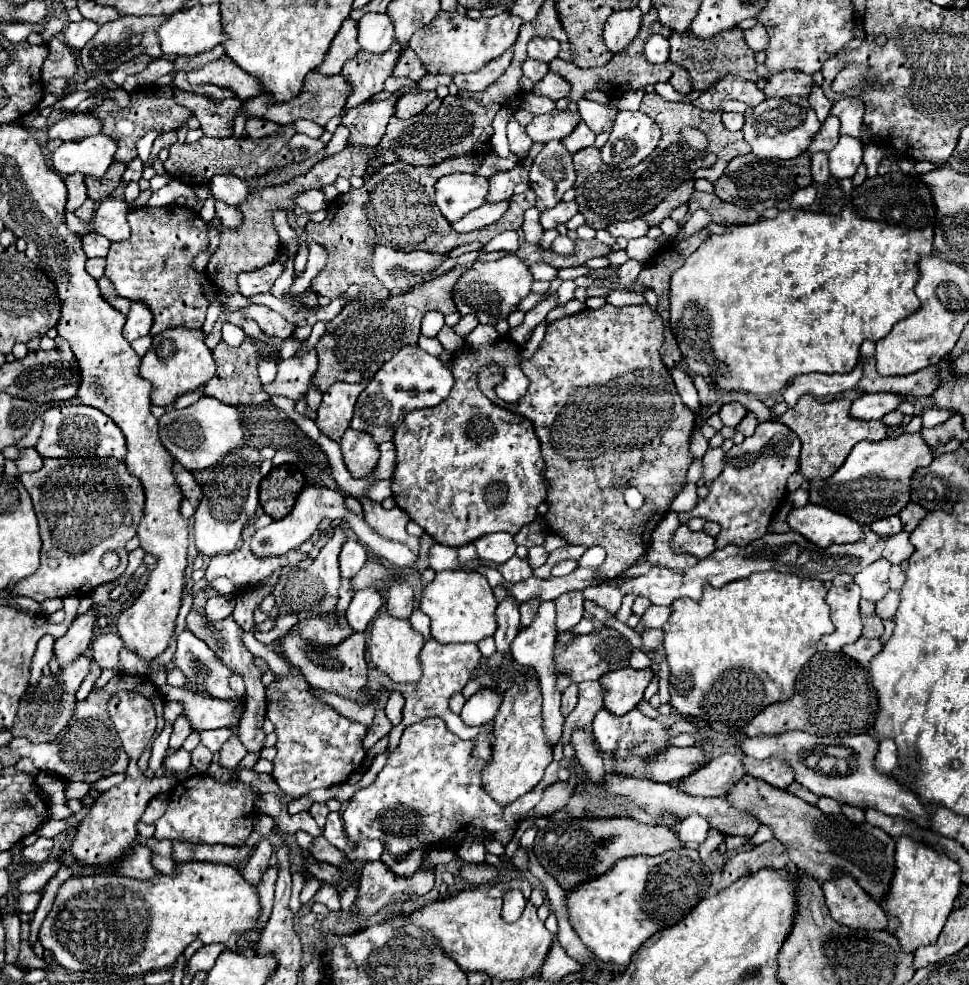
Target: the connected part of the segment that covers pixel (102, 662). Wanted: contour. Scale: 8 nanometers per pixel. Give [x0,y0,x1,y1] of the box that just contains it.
[91,634,123,672]

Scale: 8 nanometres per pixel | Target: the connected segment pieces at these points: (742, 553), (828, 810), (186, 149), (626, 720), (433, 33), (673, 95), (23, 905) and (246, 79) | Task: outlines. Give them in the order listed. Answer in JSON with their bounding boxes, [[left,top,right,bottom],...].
[[619,528,913,606],[818,796,841,815],[163,124,295,186],[591,708,671,760],[409,12,521,74],[655,83,703,102],[17,892,41,912],[187,56,263,100]]

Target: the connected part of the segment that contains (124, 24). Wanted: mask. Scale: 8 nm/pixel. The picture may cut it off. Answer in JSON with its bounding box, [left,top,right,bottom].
[77,16,165,74]

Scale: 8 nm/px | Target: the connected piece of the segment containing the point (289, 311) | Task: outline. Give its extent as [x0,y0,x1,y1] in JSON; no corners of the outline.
[251,292,309,324]

